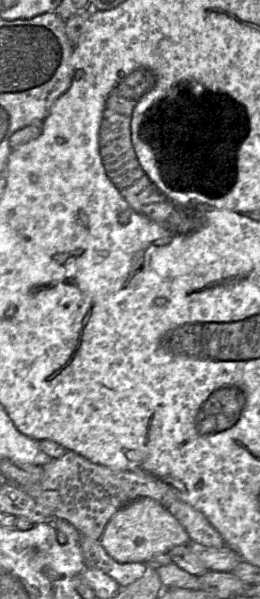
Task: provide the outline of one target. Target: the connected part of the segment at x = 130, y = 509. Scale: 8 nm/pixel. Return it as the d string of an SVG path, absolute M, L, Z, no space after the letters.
M141 497L121 507L105 527L100 542L107 553L120 563L146 563L178 545L188 545L185 528L166 508L149 497Z

